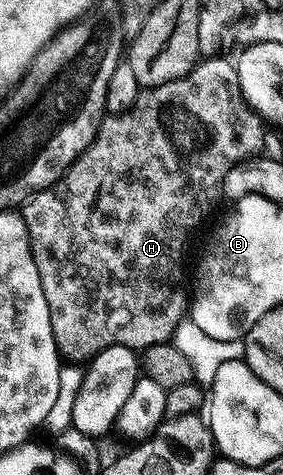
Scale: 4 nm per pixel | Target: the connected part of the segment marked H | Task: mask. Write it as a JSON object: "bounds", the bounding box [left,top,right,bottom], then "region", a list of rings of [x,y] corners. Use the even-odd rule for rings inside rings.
{"bounds":[21,59,265,362],"region":[[[200,59],[195,68],[189,70],[189,74],[165,82],[161,86],[142,89],[134,106],[129,110],[104,115],[93,142],[71,163],[67,173],[53,186],[33,194],[23,201],[21,215],[29,230],[33,258],[37,262],[37,274],[41,274],[41,286],[45,290],[45,302],[49,302],[53,338],[59,348],[60,357],[67,359],[68,356],[71,359],[68,361],[83,362],[114,344],[129,346],[136,350],[146,350],[152,348],[154,344],[165,344],[174,337],[180,322],[188,315],[189,296],[185,291],[185,284],[183,288],[183,247],[186,246],[187,239],[196,233],[197,229],[193,227],[193,222],[202,225],[205,220],[204,216],[197,216],[197,214],[201,214],[197,210],[201,206],[195,202],[201,202],[207,192],[215,192],[214,190],[205,190],[205,188],[222,185],[225,174],[229,174],[229,170],[225,170],[223,173],[221,170],[223,166],[232,168],[240,164],[242,160],[250,160],[252,156],[260,155],[264,151],[263,127],[265,127],[265,121],[249,106],[249,102],[241,90],[241,82],[237,78],[234,63],[230,59],[228,61],[219,59]],[[193,136],[197,136],[197,140],[201,140],[203,144],[211,144],[211,140],[213,140],[213,146],[207,152],[201,152],[193,158],[193,168],[191,168],[191,172],[187,172],[187,182],[189,182],[187,190],[177,190],[177,184],[171,184],[171,182],[177,182],[175,158],[179,158],[179,154],[193,154]]]}

